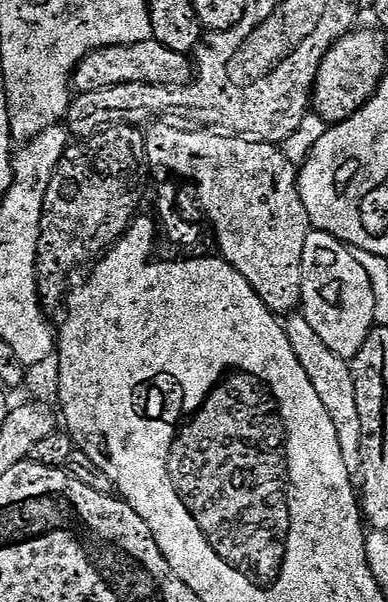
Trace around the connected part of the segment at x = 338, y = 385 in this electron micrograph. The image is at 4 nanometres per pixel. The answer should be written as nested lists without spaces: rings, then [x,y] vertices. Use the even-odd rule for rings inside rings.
[[[293,314],[284,321],[285,333],[291,342],[291,350],[295,350],[295,358],[299,358],[299,366],[307,370],[307,378],[311,378],[311,386],[315,386],[315,394],[319,394],[319,402],[323,402],[323,410],[331,414],[331,422],[335,426],[335,434],[339,438],[339,448],[343,454],[343,464],[347,466],[350,478],[360,477],[365,463],[361,457],[363,450],[363,422],[359,422],[359,406],[355,403],[355,382],[353,369],[346,357],[335,354],[319,334],[311,327],[311,322],[303,314]]]

